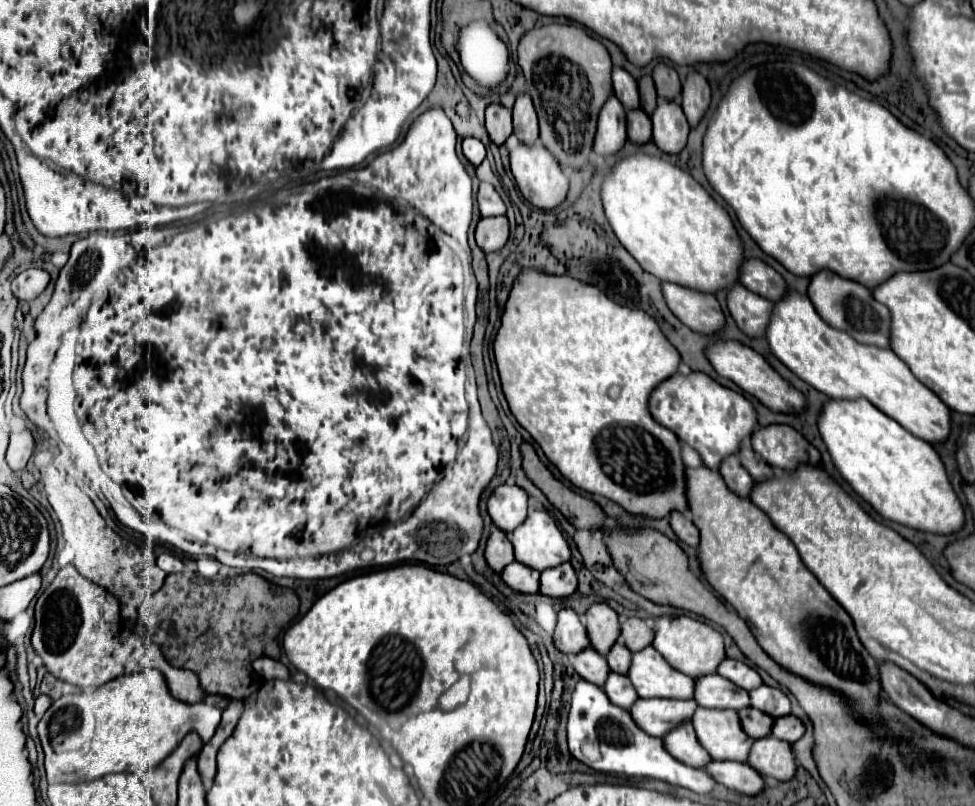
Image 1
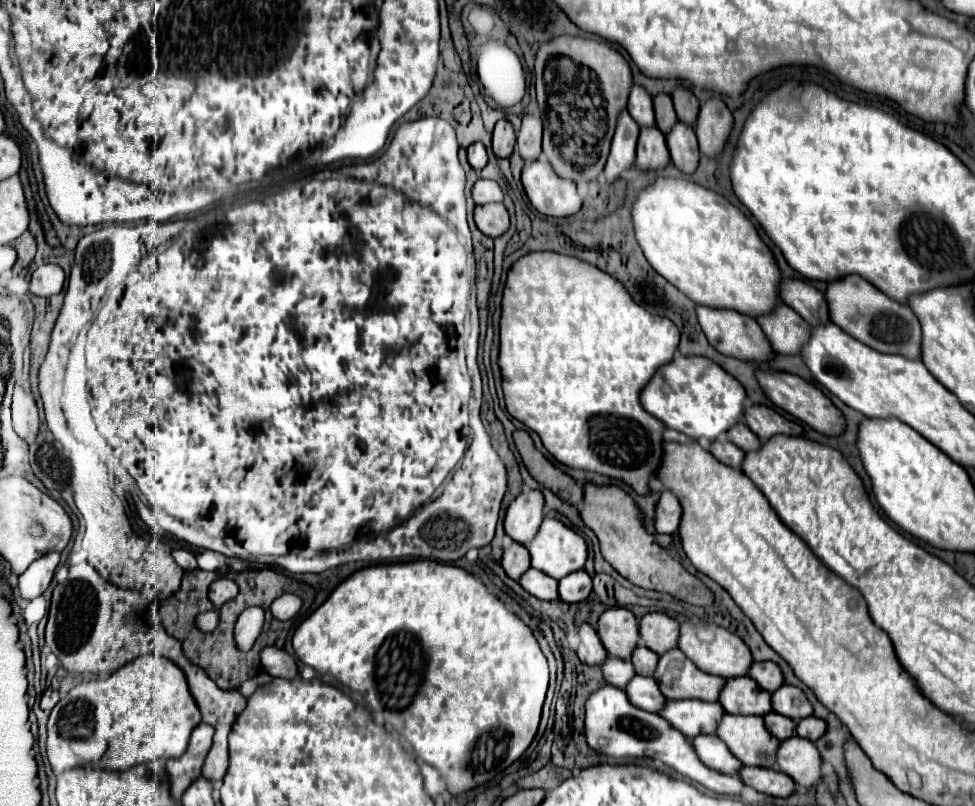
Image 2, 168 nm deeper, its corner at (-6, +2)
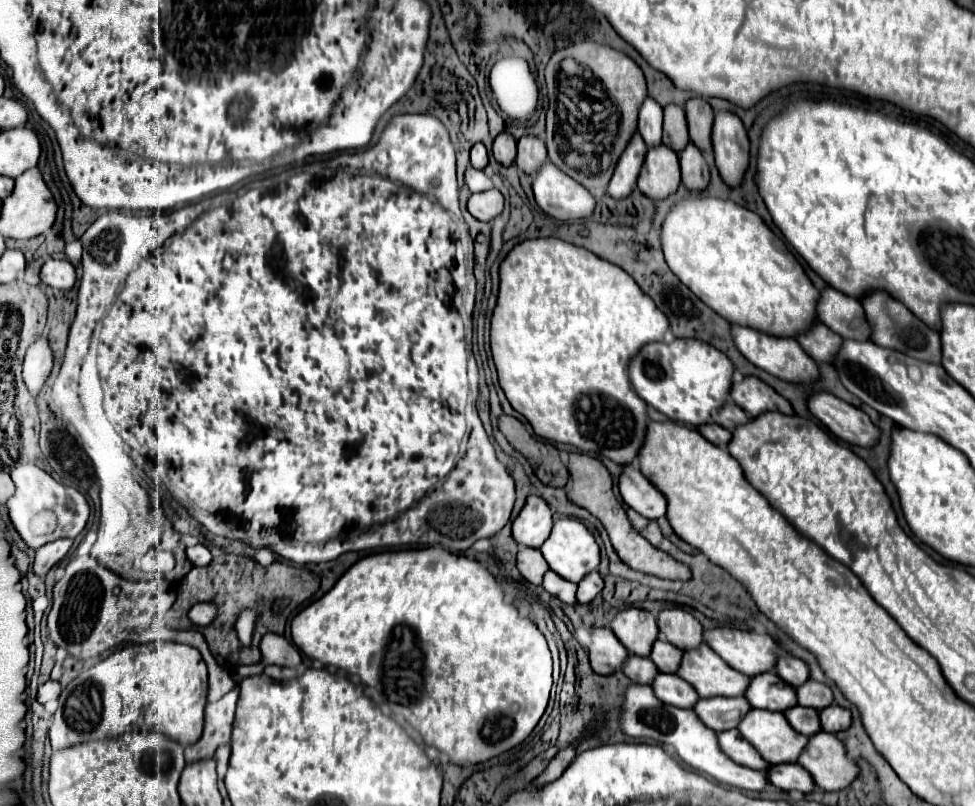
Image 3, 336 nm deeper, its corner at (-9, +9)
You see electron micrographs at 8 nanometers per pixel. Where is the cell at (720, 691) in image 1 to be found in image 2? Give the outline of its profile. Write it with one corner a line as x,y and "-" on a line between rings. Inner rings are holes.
736,676
736,678
728,678
726,680
726,684
720,690
718,702
722,704
722,708
728,714
758,714
758,716
764,716
764,714
768,714
772,710
768,698
770,698
770,692
760,690
760,686
752,678
748,678
748,676

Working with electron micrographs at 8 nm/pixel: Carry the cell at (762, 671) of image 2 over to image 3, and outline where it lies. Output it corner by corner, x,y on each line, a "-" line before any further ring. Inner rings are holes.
781,655
777,661
777,667
775,667
775,673
783,681
791,683
793,687
799,687
801,683
805,683
809,679
809,665
797,657

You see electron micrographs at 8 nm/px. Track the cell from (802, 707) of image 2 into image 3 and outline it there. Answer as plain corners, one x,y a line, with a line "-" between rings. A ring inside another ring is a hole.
809,679
805,685
797,687
797,701
803,707
815,707
821,711
833,703
833,691
825,683

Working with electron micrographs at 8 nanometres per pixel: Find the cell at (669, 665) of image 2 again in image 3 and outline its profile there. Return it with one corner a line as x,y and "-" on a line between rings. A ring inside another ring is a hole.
701,643
697,649
685,651
681,669
677,671
687,679
703,699
709,697
737,697
743,695
751,677
731,669
709,645

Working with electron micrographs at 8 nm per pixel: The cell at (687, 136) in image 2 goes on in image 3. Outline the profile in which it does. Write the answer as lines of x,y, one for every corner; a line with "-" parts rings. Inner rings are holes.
689,143
681,151
679,161
681,161
681,183
689,191
705,191
709,185
711,173
709,173
703,153
693,143

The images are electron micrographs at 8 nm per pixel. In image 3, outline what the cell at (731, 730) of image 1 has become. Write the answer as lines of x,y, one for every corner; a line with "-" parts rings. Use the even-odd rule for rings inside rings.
751,709
737,727
771,765
797,761
809,739
797,733
783,713

